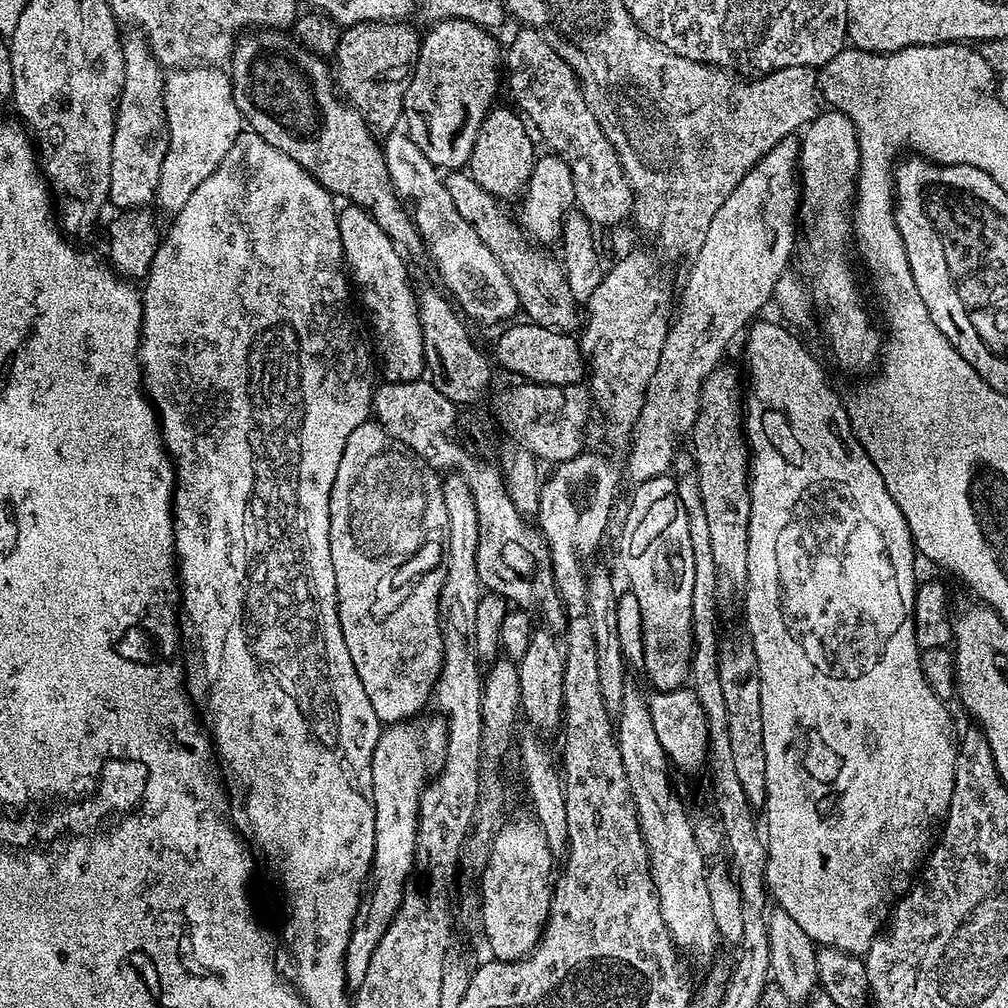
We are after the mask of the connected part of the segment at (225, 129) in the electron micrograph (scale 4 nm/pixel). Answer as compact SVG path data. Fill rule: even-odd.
M184 67L169 71L164 78L164 105L168 123L168 149L162 162L160 185L156 191L155 203L161 204L168 214L175 214L186 206L190 194L218 170L222 158L234 146L242 131L242 117L232 97L232 81L223 67Z

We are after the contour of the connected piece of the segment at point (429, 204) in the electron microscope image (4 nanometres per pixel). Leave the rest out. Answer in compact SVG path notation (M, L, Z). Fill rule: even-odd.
M407 131L390 133L385 137L382 147L392 187L401 199L413 203L412 217L416 229L424 243L427 257L435 261L438 274L442 278L441 285L447 295L455 301L459 311L469 321L477 320L480 324L511 321L515 317L512 315L521 311L518 294L514 294L514 286L510 286L510 278L506 278L506 270L502 270L498 258L490 254L490 246L486 246L486 242L482 242L482 238L474 234L470 222L466 222L462 219L462 214L458 214L439 169L414 145Z

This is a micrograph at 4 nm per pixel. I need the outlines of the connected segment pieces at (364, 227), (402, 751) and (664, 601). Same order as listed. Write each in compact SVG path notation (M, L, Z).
M371 218L341 219L340 237L344 247L344 262L351 283L360 291L360 304L368 315L372 336L376 339L374 352L384 363L385 381L401 384L419 380L425 375L424 347L420 337L420 305L417 293L408 281L405 257L396 244Z
M443 715L429 720L409 718L387 725L374 746L372 785L374 786L374 858L364 886L364 894L354 914L350 942L344 951L344 978L349 989L356 989L366 978L370 954L386 934L386 926L398 912L404 888L416 867L416 827L420 795L429 780L444 765L448 749L448 723Z
M665 474L663 476L655 476L650 478L646 482L635 485L634 491L636 492L632 496L632 505L628 508L628 517L624 520L624 533L620 536L620 564L624 567L624 572L628 575L627 587L630 589L635 596L638 597L638 607L642 609L642 630L644 631L644 659L642 661L642 668L648 671L648 676L652 680L676 680L672 682L684 682L689 679L690 669L692 667L692 599L694 598L694 550L690 550L690 522L686 518L686 506L682 506L682 498L678 498L678 486L676 485L675 479L671 475Z

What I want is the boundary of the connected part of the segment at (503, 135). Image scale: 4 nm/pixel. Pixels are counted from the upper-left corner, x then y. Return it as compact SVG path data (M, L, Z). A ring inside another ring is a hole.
M500 106L493 107L476 132L474 150L470 150L466 165L472 181L501 202L523 193L538 159L536 148L528 137L529 125L515 111L512 112Z

